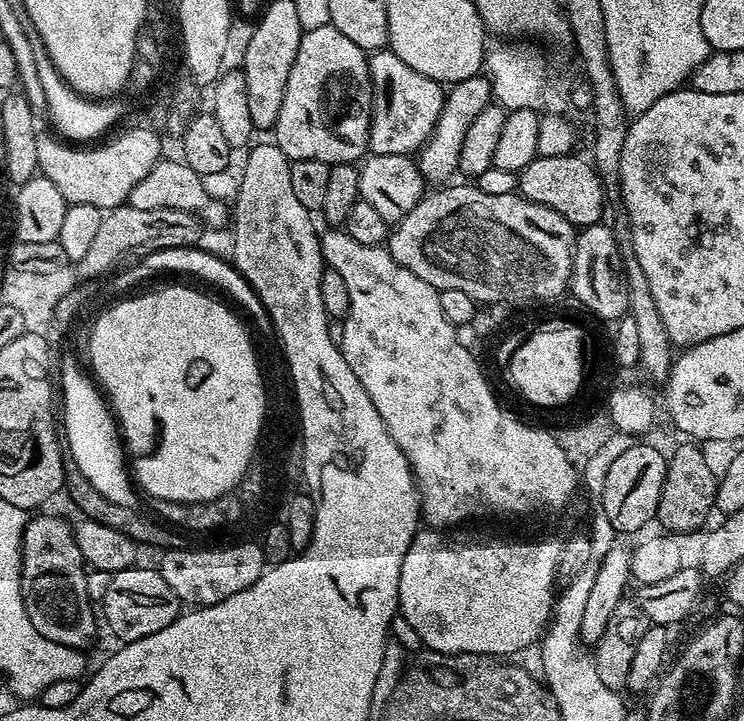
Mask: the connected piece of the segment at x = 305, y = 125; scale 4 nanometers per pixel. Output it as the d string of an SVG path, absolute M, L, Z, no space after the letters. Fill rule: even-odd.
M333 24L318 26L318 30L304 32L300 37L298 54L294 54L294 66L290 66L290 78L286 78L286 94L282 98L282 110L278 110L278 118L274 129L274 143L280 147L288 156L289 161L293 160L317 160L326 165L333 164L356 164L365 159L369 151L368 140L372 136L372 79L368 73L368 56L342 30L338 30Z

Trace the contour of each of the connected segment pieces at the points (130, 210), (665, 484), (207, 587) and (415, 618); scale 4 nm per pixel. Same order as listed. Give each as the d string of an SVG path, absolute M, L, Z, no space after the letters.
M125 202L118 208L110 208L104 212L102 230L98 230L90 250L75 265L76 272L85 281L103 277L103 272L110 271L127 252L132 252L143 244L174 247L199 245L200 228L202 229L201 221L186 210L134 210L134 206Z
M684 442L673 450L672 456L667 457L668 469L666 478L662 482L662 498L658 498L658 510L656 511L655 523L661 524L663 531L668 534L681 534L680 532L696 532L708 520L708 515L713 515L716 507L716 485L718 483L717 469L712 469L708 465L708 460L704 457L703 447L692 442Z
M259 543L232 544L229 548L169 548L161 556L164 557L158 563L158 570L162 578L166 578L166 586L174 590L181 605L192 608L205 608L222 602L230 598L230 594L254 586L266 571L264 550Z
M421 527L413 536L406 554L402 558L402 574L398 578L398 594L400 595L399 615L404 616L406 623L412 627L412 632L424 643L425 649L434 652L473 652L479 656L495 656L497 658L512 658L515 652L528 648L532 643L545 635L546 629L552 619L554 607L554 593L557 591L558 577L556 567L560 564L561 541L556 540L460 540L448 536L447 531Z

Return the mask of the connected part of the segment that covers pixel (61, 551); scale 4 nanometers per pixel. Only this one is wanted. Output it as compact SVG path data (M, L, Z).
M33 515L29 519L28 525L24 528L24 541L20 547L20 589L22 590L22 598L26 606L26 614L30 614L30 622L34 622L34 630L38 630L38 634L42 634L46 638L50 638L50 642L58 642L62 646L70 646L71 648L87 649L87 644L96 636L96 620L98 624L98 616L92 613L94 601L86 594L86 578L88 572L82 554L78 550L78 542L76 541L76 533L73 525L67 524L60 516L36 516Z

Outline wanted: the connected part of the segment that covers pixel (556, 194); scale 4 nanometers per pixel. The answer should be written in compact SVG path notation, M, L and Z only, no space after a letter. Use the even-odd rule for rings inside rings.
M577 154L567 156L537 155L518 173L518 192L528 200L538 202L550 210L558 210L573 226L587 226L601 223L604 212L604 181L587 159Z

